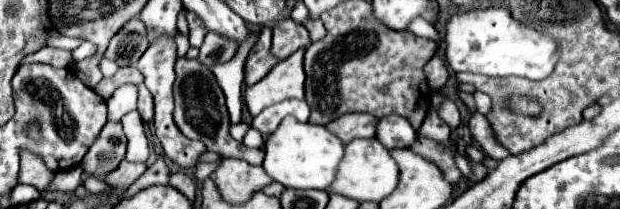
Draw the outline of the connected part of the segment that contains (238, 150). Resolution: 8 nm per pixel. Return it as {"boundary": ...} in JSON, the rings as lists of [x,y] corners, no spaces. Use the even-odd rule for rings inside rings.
{"boundary":[[[177,57],[175,61],[175,87],[173,87],[173,99],[175,99],[175,111],[173,119],[181,133],[189,139],[203,141],[209,151],[219,153],[221,157],[235,157],[243,159],[251,165],[261,165],[263,163],[263,149],[249,149],[243,143],[233,141],[229,131],[225,131],[225,123],[229,121],[229,113],[225,107],[225,97],[223,91],[211,73],[209,67],[199,63],[197,59],[187,59],[187,57]]]}

